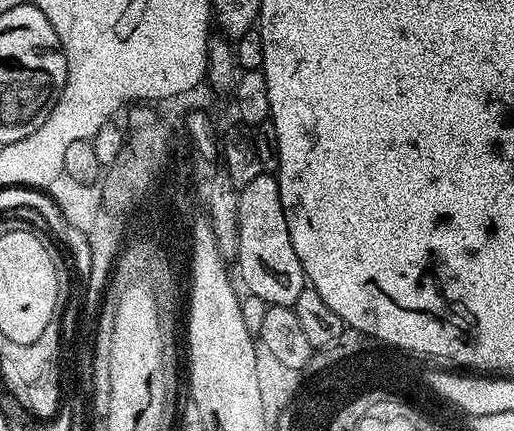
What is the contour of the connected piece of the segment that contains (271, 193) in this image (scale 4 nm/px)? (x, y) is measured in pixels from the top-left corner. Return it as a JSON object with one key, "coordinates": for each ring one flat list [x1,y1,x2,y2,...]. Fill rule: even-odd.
{"coordinates":[[263,174,252,178,252,182,240,189,238,200,238,276,256,299,263,300,263,305,279,304,289,308,296,298,300,298,300,290,308,287,308,281,300,258,296,258,296,250,292,250,292,238,288,238,288,222,284,222,277,175]]}

